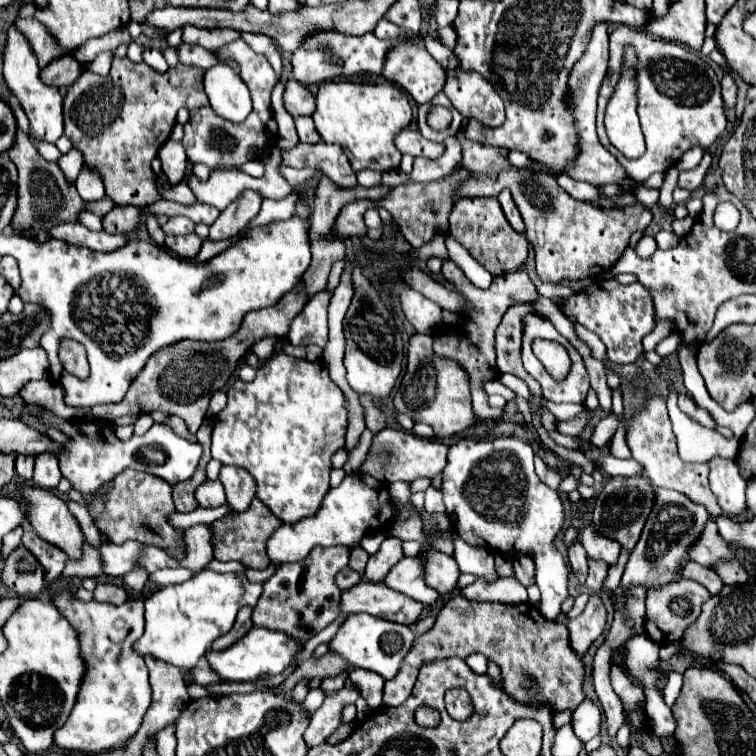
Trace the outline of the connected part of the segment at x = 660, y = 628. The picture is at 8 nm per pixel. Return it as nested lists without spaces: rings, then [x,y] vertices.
[[[680,579],[676,583],[670,583],[666,587],[660,587],[656,591],[648,591],[646,597],[646,633],[656,643],[676,643],[684,629],[696,621],[700,615],[702,605],[710,599],[710,593],[704,585],[692,581],[692,579]]]

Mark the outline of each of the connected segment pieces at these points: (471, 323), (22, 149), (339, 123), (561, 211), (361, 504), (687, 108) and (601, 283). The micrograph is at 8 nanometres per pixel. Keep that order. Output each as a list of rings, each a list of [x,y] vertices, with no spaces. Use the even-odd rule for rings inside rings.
[[[444,261],[442,265],[442,275],[448,283],[452,283],[464,297],[464,329],[462,333],[436,333],[434,335],[434,351],[442,357],[452,357],[456,359],[470,375],[470,387],[472,387],[472,405],[474,405],[474,413],[480,419],[500,419],[504,415],[504,409],[494,409],[488,405],[488,395],[484,391],[484,383],[492,381],[498,377],[498,367],[496,367],[496,351],[494,351],[494,331],[500,325],[502,315],[506,313],[508,307],[512,305],[520,305],[520,303],[534,303],[538,299],[536,287],[532,285],[532,281],[528,279],[524,269],[518,269],[514,273],[508,275],[500,275],[494,277],[490,289],[478,289],[474,287],[466,275],[452,263],[452,261]]]
[[[18,131],[16,145],[8,151],[8,157],[18,167],[18,209],[12,219],[12,227],[14,229],[36,229],[36,241],[48,241],[50,237],[46,237],[46,229],[50,229],[58,221],[76,221],[80,211],[92,211],[104,217],[116,205],[108,197],[94,201],[94,203],[82,201],[78,197],[76,187],[66,181],[60,167],[56,163],[44,161],[38,155],[36,147],[30,143],[30,139],[22,131]]]
[[[326,81],[316,95],[316,113],[312,115],[318,133],[326,143],[338,143],[348,151],[362,169],[390,171],[398,169],[402,153],[394,145],[394,137],[412,121],[412,107],[406,93],[392,83],[352,83]]]
[[[464,129],[458,133],[458,141],[462,145],[462,161],[454,169],[472,171],[472,179],[460,187],[460,195],[456,195],[456,201],[462,197],[496,197],[502,189],[508,189],[512,193],[512,199],[522,213],[522,219],[526,223],[526,239],[534,245],[536,251],[536,271],[542,281],[562,281],[562,279],[584,279],[584,277],[598,277],[606,273],[624,253],[628,247],[628,239],[634,231],[644,231],[648,223],[652,221],[652,215],[646,207],[634,205],[634,207],[616,207],[616,209],[600,209],[594,207],[588,201],[578,201],[570,197],[550,175],[538,177],[532,169],[518,169],[508,161],[508,149],[504,147],[492,147],[478,141],[468,141],[462,135]]]
[[[362,473],[348,475],[336,489],[330,489],[326,493],[322,507],[316,515],[300,519],[300,523],[282,525],[268,539],[268,557],[272,559],[272,563],[290,563],[290,561],[302,561],[304,557],[308,557],[308,553],[316,545],[356,547],[368,531],[384,529],[384,525],[392,521],[392,513],[394,513],[394,505],[390,501],[390,493],[386,485]]]
[[[618,25],[610,33],[608,73],[604,77],[604,83],[600,85],[596,131],[598,131],[600,143],[612,155],[616,155],[616,159],[622,163],[622,167],[630,173],[632,179],[646,181],[652,173],[668,171],[682,157],[684,151],[696,145],[708,149],[724,129],[726,129],[726,115],[724,115],[724,103],[720,99],[720,81],[714,69],[706,61],[702,61],[698,53],[686,51],[684,47],[670,43],[666,39],[652,37],[644,29]],[[624,45],[634,45],[638,53],[638,83],[640,83],[638,85],[638,115],[640,115],[640,125],[646,139],[646,153],[638,159],[626,159],[624,155],[620,155],[620,151],[612,147],[604,131],[604,109],[620,77]]]
[[[598,279],[582,293],[562,299],[558,307],[570,323],[584,325],[604,341],[606,357],[612,363],[634,363],[644,353],[642,337],[648,335],[656,325],[654,301],[648,289],[640,283],[620,285],[614,279]]]

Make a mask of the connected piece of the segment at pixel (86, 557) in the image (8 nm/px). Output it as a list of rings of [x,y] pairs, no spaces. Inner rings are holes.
[[[84,545],[82,547],[82,559],[68,559],[60,579],[68,579],[68,577],[98,577],[98,575],[102,575],[100,553],[98,553],[98,549]]]

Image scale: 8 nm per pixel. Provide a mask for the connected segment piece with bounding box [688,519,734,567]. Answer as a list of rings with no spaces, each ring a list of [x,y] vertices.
[[[710,519],[706,523],[706,529],[704,533],[700,535],[698,543],[688,551],[690,553],[690,559],[700,563],[700,565],[706,565],[706,567],[714,567],[716,563],[720,561],[730,561],[734,559],[734,549],[730,543],[726,543],[720,533],[718,533],[718,527],[714,523],[714,519]]]

